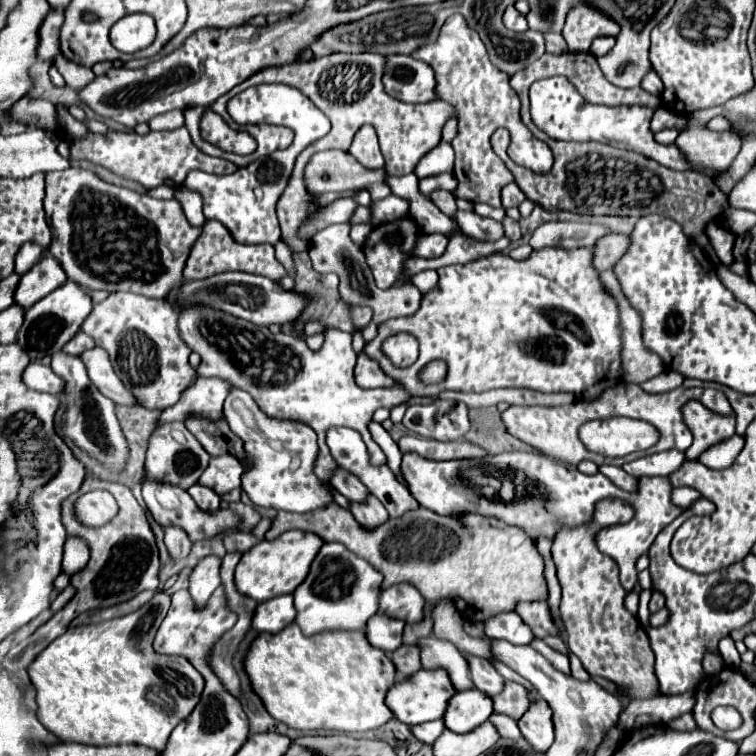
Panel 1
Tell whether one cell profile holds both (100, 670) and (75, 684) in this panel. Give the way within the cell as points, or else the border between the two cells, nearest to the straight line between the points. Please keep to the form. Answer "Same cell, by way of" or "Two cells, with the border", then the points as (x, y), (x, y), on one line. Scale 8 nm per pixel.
Same cell, by way of (91, 683)

